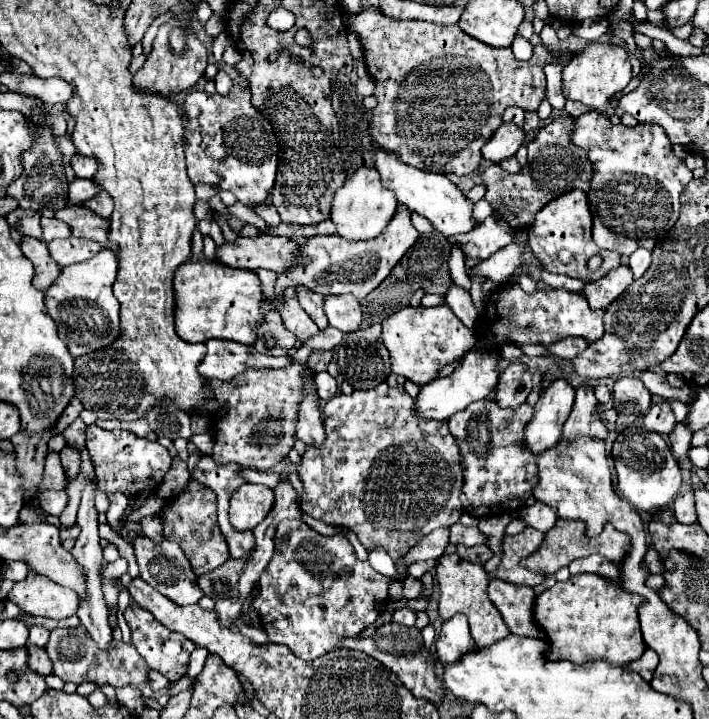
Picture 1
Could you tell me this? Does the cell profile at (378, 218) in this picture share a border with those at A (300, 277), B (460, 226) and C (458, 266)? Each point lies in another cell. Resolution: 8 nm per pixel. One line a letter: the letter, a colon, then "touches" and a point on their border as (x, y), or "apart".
A: touches (371, 238)
B: touches (386, 187)
C: apart

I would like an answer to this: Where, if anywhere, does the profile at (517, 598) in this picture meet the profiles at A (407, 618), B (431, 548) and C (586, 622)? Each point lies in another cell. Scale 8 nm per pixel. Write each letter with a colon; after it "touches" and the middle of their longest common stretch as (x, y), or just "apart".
A: apart
B: apart
C: touches (534, 619)

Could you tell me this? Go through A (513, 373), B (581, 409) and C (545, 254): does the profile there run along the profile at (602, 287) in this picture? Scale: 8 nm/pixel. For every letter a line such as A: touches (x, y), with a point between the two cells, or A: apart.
A: apart
B: apart
C: touches (602, 274)

